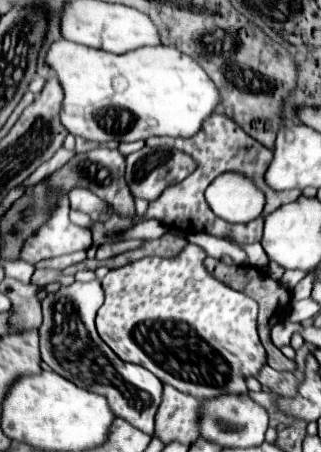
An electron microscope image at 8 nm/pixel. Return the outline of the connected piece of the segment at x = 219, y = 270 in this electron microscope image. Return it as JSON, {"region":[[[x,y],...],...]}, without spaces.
{"region":[[[206,258],[206,270],[216,278],[220,280],[222,284],[254,298],[258,302],[258,332],[260,332],[260,340],[268,352],[268,366],[272,366],[274,370],[286,370],[286,372],[294,372],[296,370],[296,362],[286,358],[270,340],[270,330],[274,324],[278,322],[284,322],[286,316],[288,316],[288,310],[290,310],[290,294],[286,288],[282,288],[278,282],[274,282],[266,272],[258,270],[258,268],[252,268],[252,266],[226,266],[222,260],[214,260],[214,258]]]}

